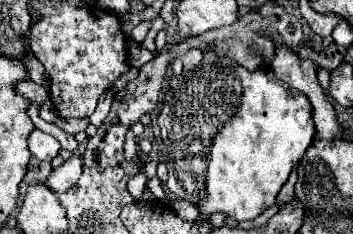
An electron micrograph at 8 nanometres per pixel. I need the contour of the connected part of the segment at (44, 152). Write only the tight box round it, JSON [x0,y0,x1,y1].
[29,129,59,161]

